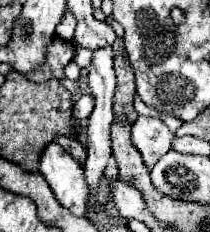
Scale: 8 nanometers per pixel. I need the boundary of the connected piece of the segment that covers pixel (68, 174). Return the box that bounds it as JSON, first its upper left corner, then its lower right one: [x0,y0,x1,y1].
[40,142,90,216]

